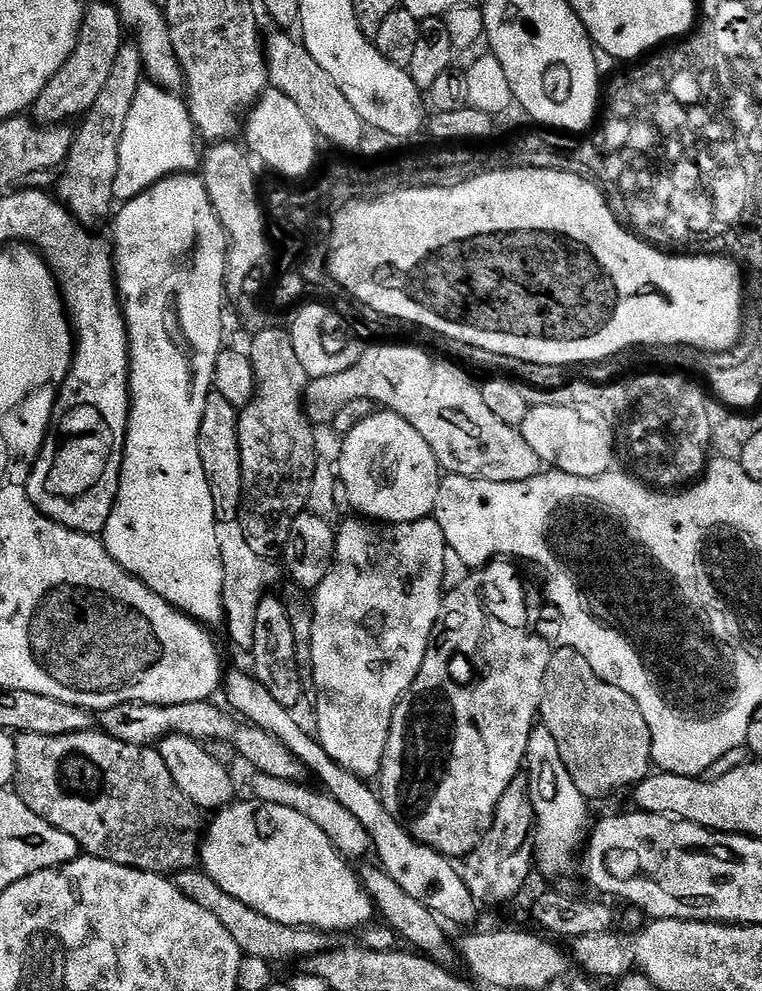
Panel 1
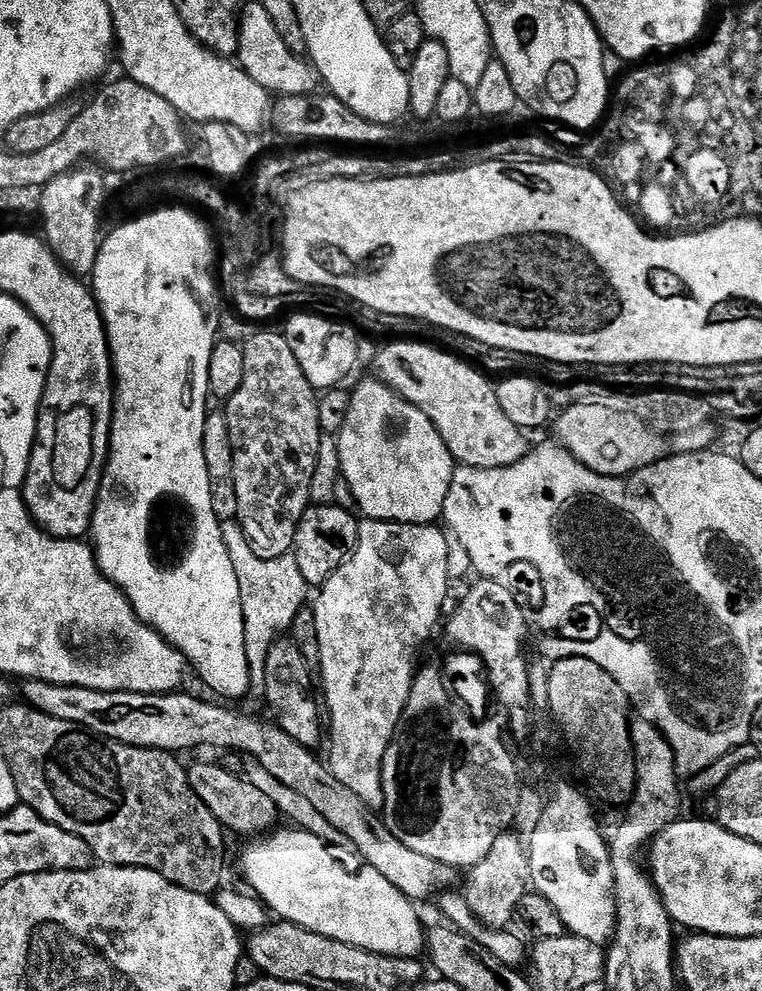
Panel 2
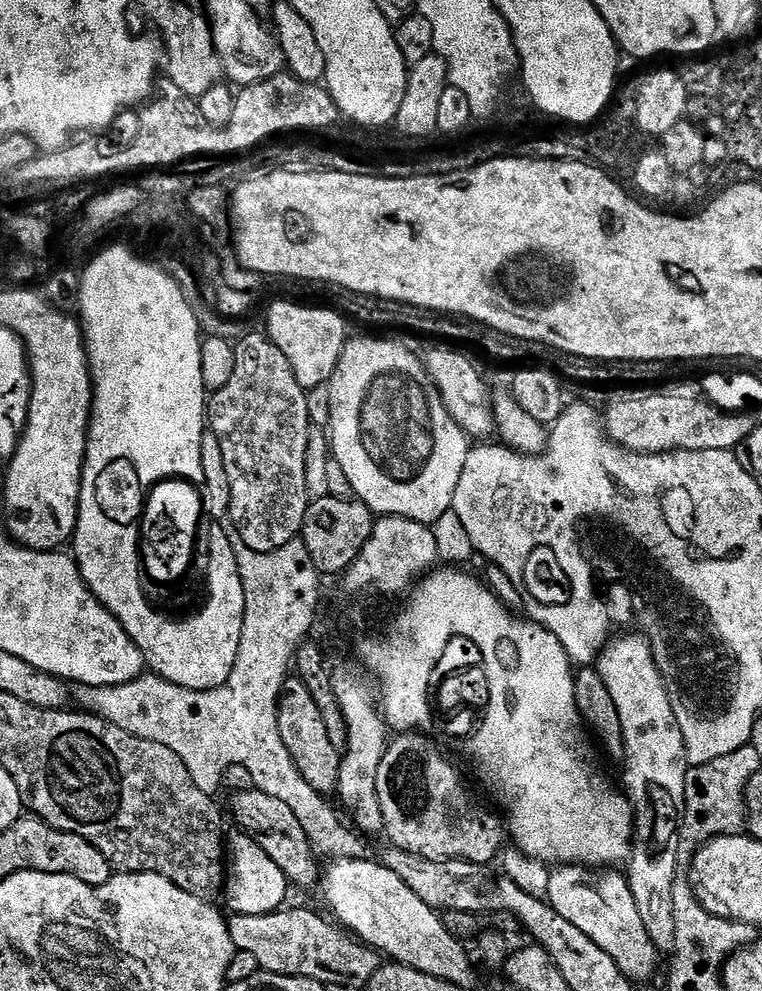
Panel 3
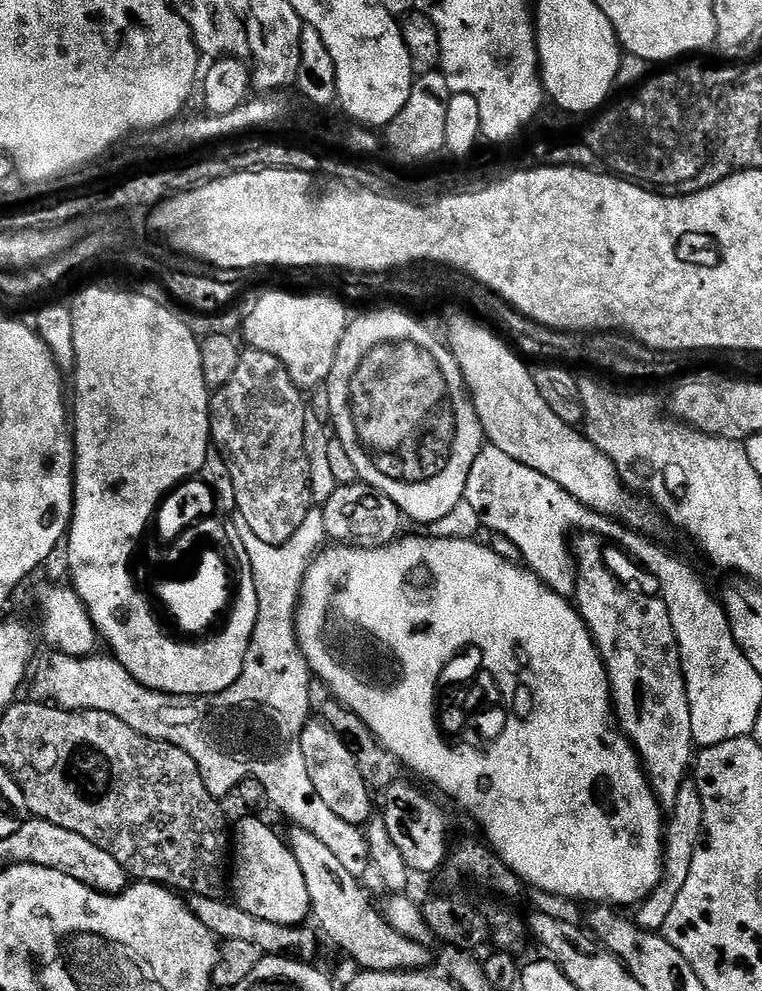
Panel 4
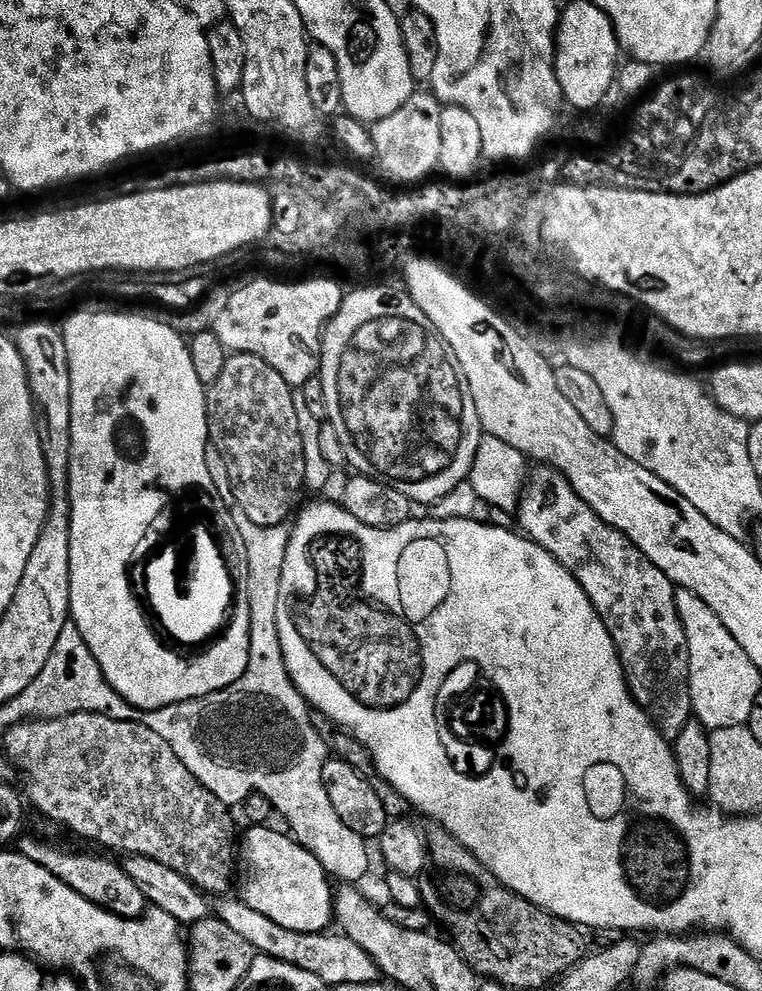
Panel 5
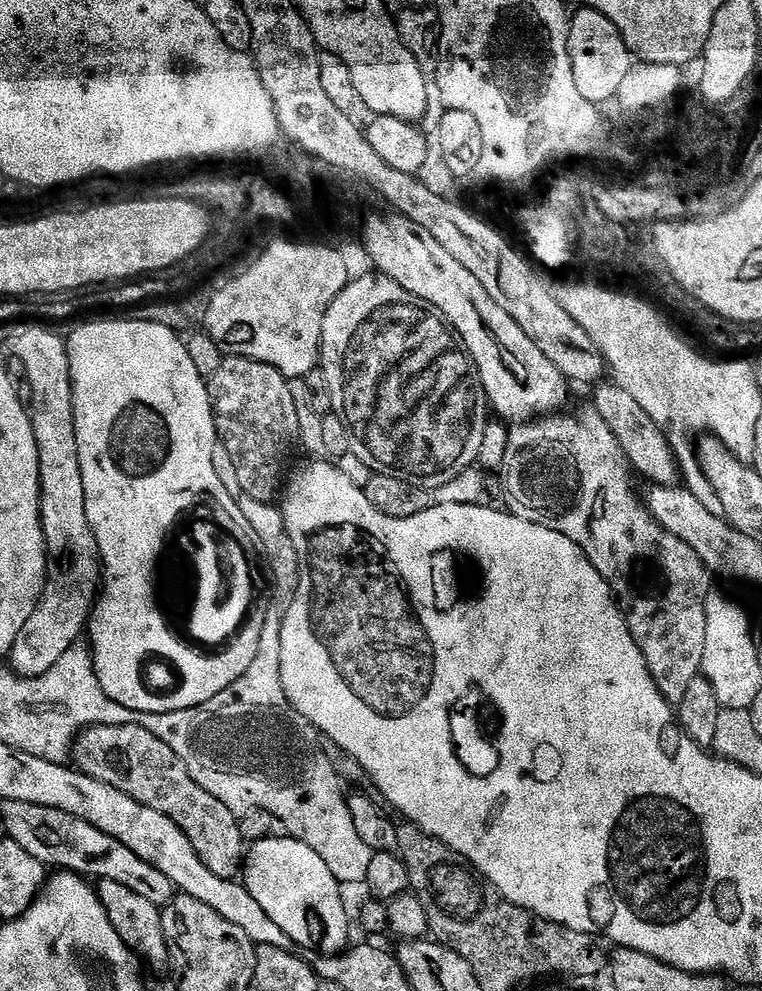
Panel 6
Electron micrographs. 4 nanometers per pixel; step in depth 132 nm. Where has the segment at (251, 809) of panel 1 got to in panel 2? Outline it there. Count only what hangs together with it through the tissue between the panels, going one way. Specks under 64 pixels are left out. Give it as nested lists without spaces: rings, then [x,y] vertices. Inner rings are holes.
[[[281,827],[263,838],[245,843],[248,845],[240,856],[240,868],[244,871],[245,882],[249,884],[247,887],[275,915],[277,912],[281,921],[301,924],[314,934],[322,934],[326,938],[334,938],[338,942],[346,942],[350,946],[365,948],[368,952],[383,956],[416,958],[421,955],[420,951],[425,951],[426,925],[424,926],[416,913],[417,905],[408,900],[406,894],[398,890],[398,886],[393,886],[389,880],[382,878],[382,874],[378,874],[378,870],[367,866],[361,867],[361,872],[351,872],[350,869],[343,868],[336,861],[337,853],[324,841],[305,832],[303,828],[287,827]]]

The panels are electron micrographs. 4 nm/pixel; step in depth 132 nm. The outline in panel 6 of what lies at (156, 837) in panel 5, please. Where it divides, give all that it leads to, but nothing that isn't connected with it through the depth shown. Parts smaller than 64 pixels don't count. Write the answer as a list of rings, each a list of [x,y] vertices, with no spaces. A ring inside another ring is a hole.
[[[99,724],[85,728],[77,736],[70,756],[76,759],[75,767],[90,778],[106,782],[106,786],[114,786],[114,790],[122,790],[122,794],[130,794],[134,802],[142,802],[142,806],[150,806],[150,810],[158,810],[158,814],[166,814],[166,818],[190,838],[190,846],[194,846],[206,870],[223,880],[236,880],[241,875],[246,843],[237,813],[222,806],[214,794],[202,790],[202,786],[190,778],[186,762],[182,762],[161,738],[150,734],[150,730],[133,724]]]

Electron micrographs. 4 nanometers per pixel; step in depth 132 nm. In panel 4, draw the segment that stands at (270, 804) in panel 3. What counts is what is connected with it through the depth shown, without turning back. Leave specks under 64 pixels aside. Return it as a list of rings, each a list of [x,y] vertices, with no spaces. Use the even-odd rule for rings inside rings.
[[[293,827],[291,829],[292,833],[287,833],[286,843],[289,848],[292,849],[292,853],[294,854],[294,858],[298,858],[298,867],[302,869],[302,878],[306,878],[306,890],[310,890],[310,906],[312,907],[312,911],[310,913],[311,919],[314,921],[317,920],[320,923],[319,931],[329,936],[330,939],[333,940],[334,943],[337,944],[338,947],[341,948],[343,955],[350,959],[353,959],[354,962],[360,964],[361,969],[370,971],[370,972],[406,972],[409,970],[424,970],[429,967],[428,964],[432,960],[432,956],[430,953],[424,949],[425,945],[418,940],[411,940],[410,938],[406,938],[402,934],[398,934],[398,930],[394,930],[394,926],[390,926],[387,922],[387,919],[381,911],[379,907],[375,908],[372,905],[372,900],[368,897],[368,892],[366,889],[360,885],[361,881],[354,874],[350,874],[350,870],[346,870],[346,866],[342,866],[342,861],[336,857],[335,854],[327,847],[324,843],[322,843],[322,838],[314,838],[314,834],[310,832],[310,830],[306,830],[305,828]]]

